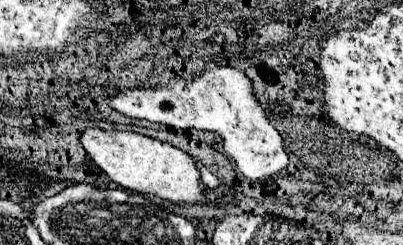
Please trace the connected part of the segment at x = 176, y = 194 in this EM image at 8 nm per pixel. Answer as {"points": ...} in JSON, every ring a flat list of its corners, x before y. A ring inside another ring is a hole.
{"points":[[85,129,81,133,81,145,89,159,119,187,135,191,141,195,157,195,171,203,197,203,203,197,203,183,199,181,199,171,195,159,185,151,161,143,153,137,127,133,127,131,105,131,105,129]]}

